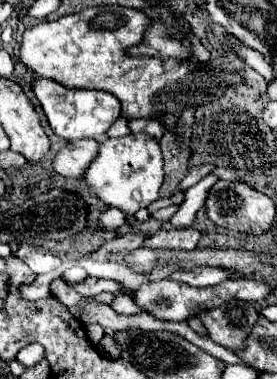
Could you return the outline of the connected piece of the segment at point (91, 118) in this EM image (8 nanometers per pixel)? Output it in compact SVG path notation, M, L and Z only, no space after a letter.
M34 78L32 92L42 106L52 132L68 142L82 138L100 138L120 116L120 102L110 92L64 88L62 84L54 84L54 80L44 80L44 78Z

